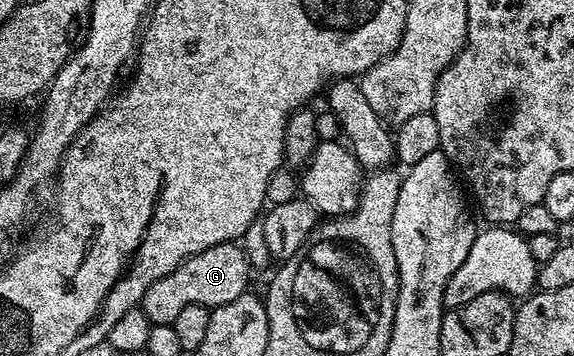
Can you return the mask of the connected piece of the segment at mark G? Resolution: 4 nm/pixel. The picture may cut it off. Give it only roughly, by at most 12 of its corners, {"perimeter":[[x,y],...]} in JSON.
{"perimeter":[[240,243],[188,256],[151,282],[139,307],[172,324],[186,306],[210,310],[250,287]]}

